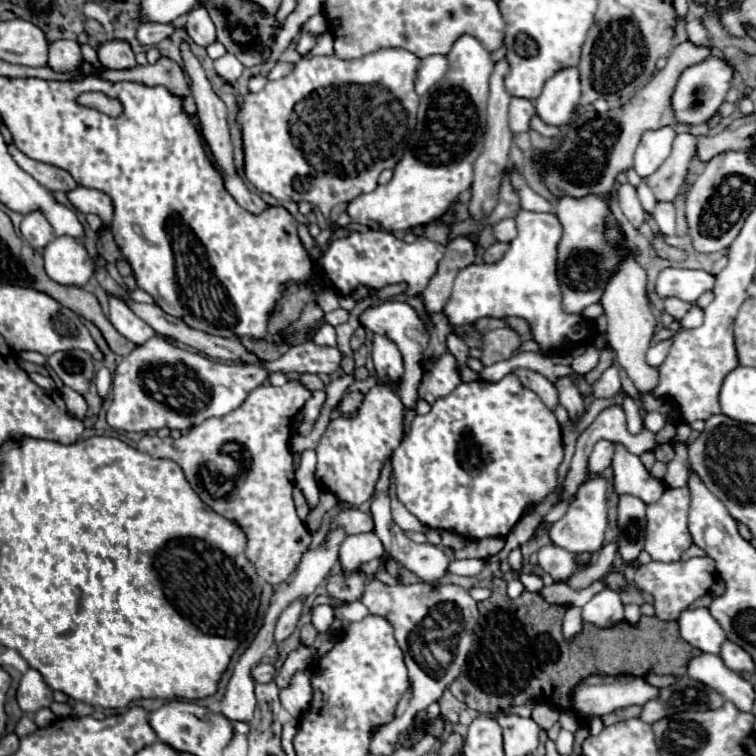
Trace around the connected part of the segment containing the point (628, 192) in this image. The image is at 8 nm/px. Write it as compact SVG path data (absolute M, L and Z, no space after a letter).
M624 184L618 188L618 204L634 228L640 228L644 224L644 210L640 206L636 190L630 184Z

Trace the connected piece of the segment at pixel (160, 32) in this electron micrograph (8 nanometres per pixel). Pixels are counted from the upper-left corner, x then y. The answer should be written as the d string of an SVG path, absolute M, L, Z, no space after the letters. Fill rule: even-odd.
M142 24L138 28L138 40L142 44L148 44L148 46L158 44L158 42L162 42L164 38L168 38L172 34L174 34L172 24Z

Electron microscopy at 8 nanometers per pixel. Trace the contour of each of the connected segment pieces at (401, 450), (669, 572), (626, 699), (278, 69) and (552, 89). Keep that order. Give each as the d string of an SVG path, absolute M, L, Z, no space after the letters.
M508 374L500 382L494 382L494 384L492 382L482 382L482 380L476 380L476 382L470 382L470 384L462 382L458 388L454 388L454 392L450 392L444 398L438 398L432 404L432 410L426 416L416 416L412 420L410 432L404 436L402 444L392 454L398 498L408 508L408 512L412 512L428 528L440 528L440 530L456 532L458 536L462 536L466 540L482 540L482 538L498 538L498 536L506 538L528 510L542 504L548 498L548 494L556 492L556 488L558 488L558 468L560 468L562 460L564 460L562 430L560 430L560 424L558 424L554 412L550 408L546 408L546 404L542 404L542 400L538 398L536 392L522 386L520 380L514 374Z
M692 558L688 562L650 562L644 566L636 568L636 586L644 592L650 592L654 596L654 608L656 608L656 616L660 620L676 620L680 616L682 610L686 610L694 600L698 600L700 596L704 596L710 586L716 580L716 564L714 560L706 558Z
M590 676L586 680L582 680L574 692L572 692L572 712L576 712L578 716L590 718L592 720L592 734L598 734L604 728L602 716L620 710L620 708L628 708L628 706L642 706L648 700L652 700L658 694L658 688L650 686L644 682L644 678L636 678L636 676Z
M276 63L272 70L268 73L268 80L273 81L278 78L286 76L293 69L293 64L291 63Z
M564 68L546 80L542 94L536 98L538 116L552 126L562 126L570 122L574 108L580 100L580 80L578 68Z

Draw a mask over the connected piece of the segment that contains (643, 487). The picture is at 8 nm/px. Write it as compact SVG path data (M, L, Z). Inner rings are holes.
M614 442L614 458L612 458L612 470L614 470L614 490L616 494L632 494L644 500L646 504L652 504L662 496L666 490L664 482L654 478L640 458L626 450L624 444Z

